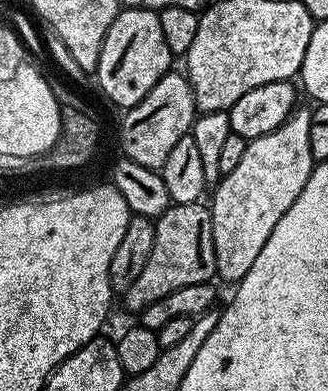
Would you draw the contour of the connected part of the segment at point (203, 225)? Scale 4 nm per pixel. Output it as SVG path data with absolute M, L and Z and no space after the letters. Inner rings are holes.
M201 201L173 203L162 215L157 216L153 224L155 245L151 245L151 257L147 257L147 265L143 265L139 277L135 277L133 284L123 293L127 310L140 313L147 309L147 305L163 301L167 293L175 293L175 289L208 283L216 276L211 210L203 204Z

